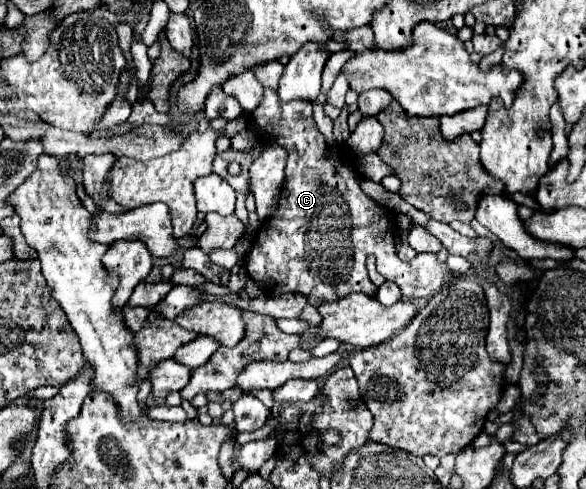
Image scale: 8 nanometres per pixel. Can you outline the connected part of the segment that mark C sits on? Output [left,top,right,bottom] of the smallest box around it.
[213,60,455,306]

